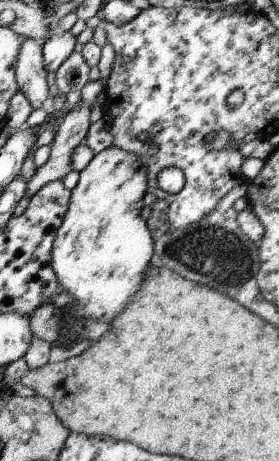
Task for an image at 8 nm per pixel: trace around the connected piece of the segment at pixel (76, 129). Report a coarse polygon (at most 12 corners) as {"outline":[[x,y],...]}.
{"outline":[[99,80],[58,124],[47,162],[27,182],[30,199],[71,171],[71,154],[91,126]]}

